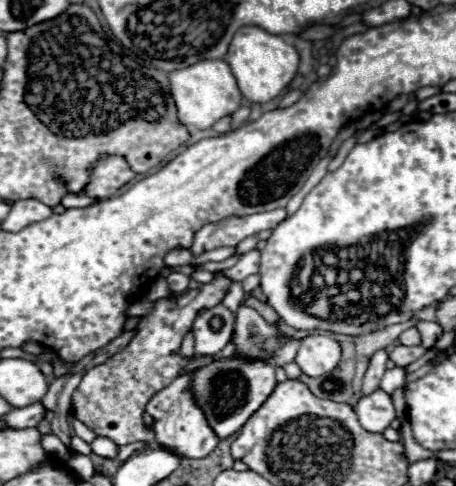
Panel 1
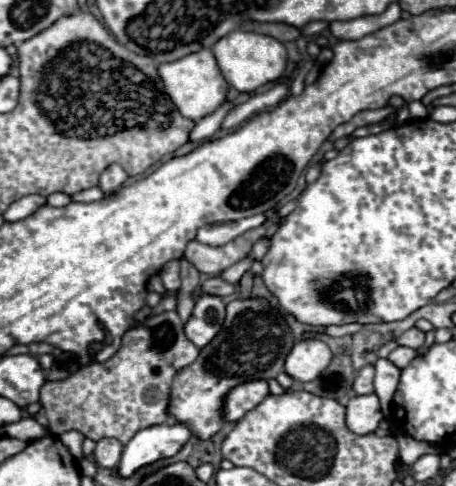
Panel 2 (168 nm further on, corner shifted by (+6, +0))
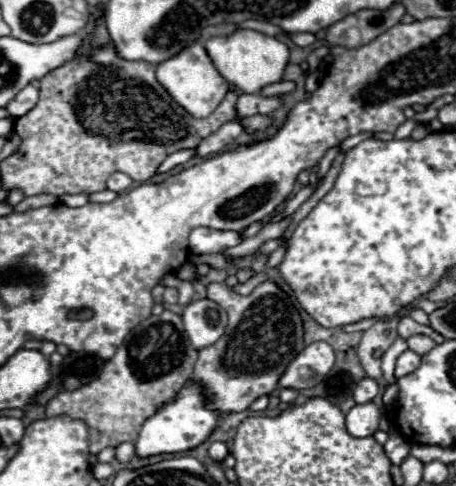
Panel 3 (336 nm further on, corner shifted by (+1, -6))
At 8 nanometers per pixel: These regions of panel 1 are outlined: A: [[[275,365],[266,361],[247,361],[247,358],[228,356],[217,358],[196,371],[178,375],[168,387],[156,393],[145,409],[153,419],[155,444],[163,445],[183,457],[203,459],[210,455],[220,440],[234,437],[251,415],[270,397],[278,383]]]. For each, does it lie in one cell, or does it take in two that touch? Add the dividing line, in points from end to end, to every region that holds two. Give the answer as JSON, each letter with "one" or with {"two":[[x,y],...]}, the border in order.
{"A":{"two":[[195,371],[192,374],[192,394],[207,423],[220,439]]}}

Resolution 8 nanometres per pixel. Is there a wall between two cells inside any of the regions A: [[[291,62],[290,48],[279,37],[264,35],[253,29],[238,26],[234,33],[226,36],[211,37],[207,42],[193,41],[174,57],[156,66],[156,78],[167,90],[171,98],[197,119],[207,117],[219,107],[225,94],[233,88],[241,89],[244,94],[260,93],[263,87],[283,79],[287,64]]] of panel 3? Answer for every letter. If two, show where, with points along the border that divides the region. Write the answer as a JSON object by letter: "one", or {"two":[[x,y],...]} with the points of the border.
{"A":{"two":[[204,42],[203,45],[210,61],[231,87]]}}

